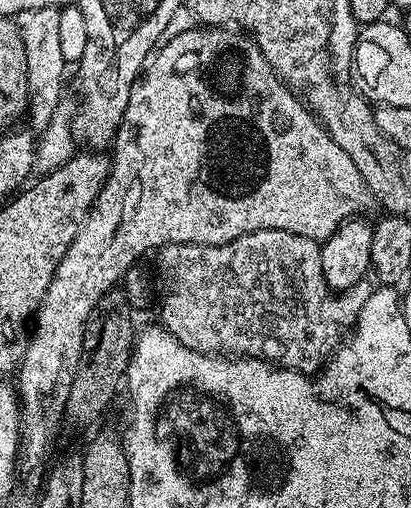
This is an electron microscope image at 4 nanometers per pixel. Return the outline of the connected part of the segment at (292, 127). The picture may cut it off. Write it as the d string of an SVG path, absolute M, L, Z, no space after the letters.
M207 25L199 29L178 33L173 39L167 40L151 56L150 62L133 85L130 101L126 105L126 113L118 125L116 138L110 147L110 166L106 185L102 185L70 249L66 249L62 261L58 261L58 269L50 281L50 289L46 289L34 316L34 322L31 324L28 348L18 368L18 376L20 375L20 383L18 382L20 405L18 471L21 476L24 474L24 483L28 487L39 488L41 486L46 474L46 466L50 461L48 454L52 451L52 442L60 431L60 422L62 424L65 422L66 401L70 397L70 385L74 385L74 373L78 373L78 361L82 361L82 337L86 333L86 321L94 305L98 305L98 301L102 301L104 294L113 290L125 278L127 272L140 263L139 259L147 251L155 252L165 243L198 243L206 247L217 247L234 241L246 233L254 233L262 229L278 229L286 233L298 233L298 237L310 237L323 241L331 237L347 219L367 216L369 214L367 211L377 206L376 199L370 193L366 181L362 181L362 175L358 173L358 165L354 165L349 155L334 142L316 115L293 92L289 91L286 84L280 82L272 66L266 61L266 57L262 57L262 49L258 49L251 35L241 33L236 29Z

